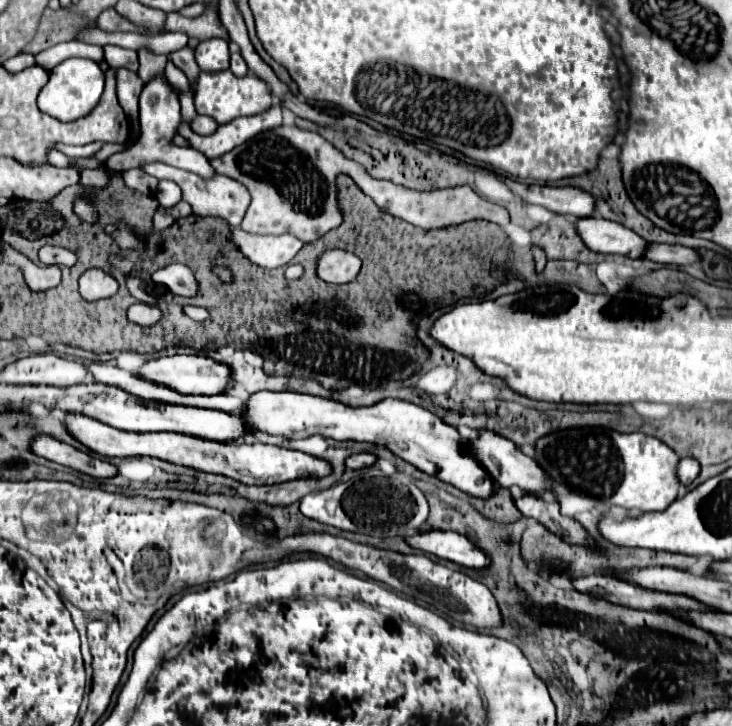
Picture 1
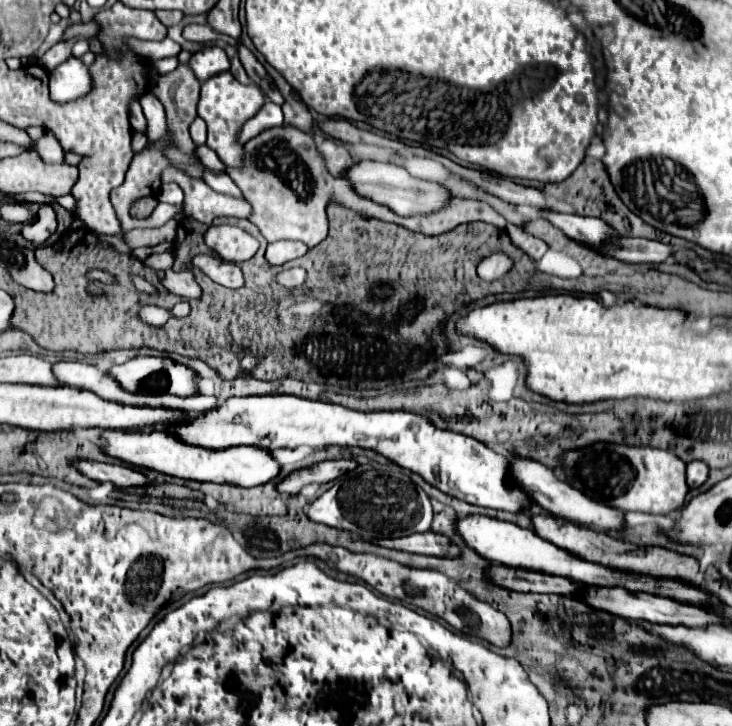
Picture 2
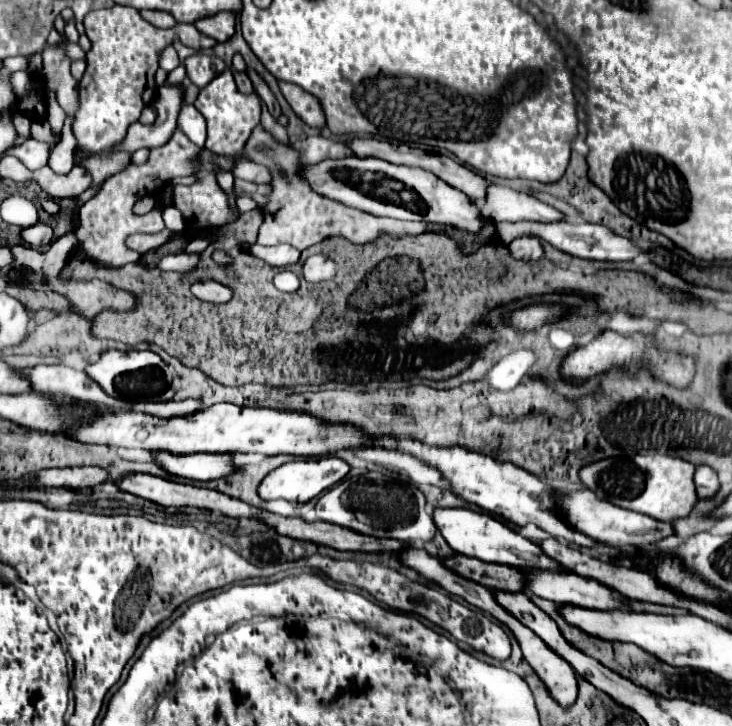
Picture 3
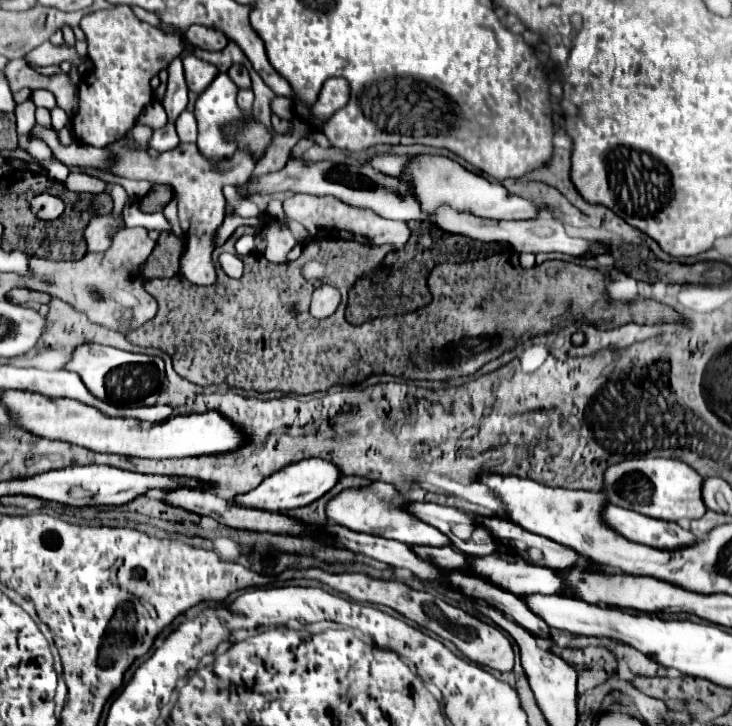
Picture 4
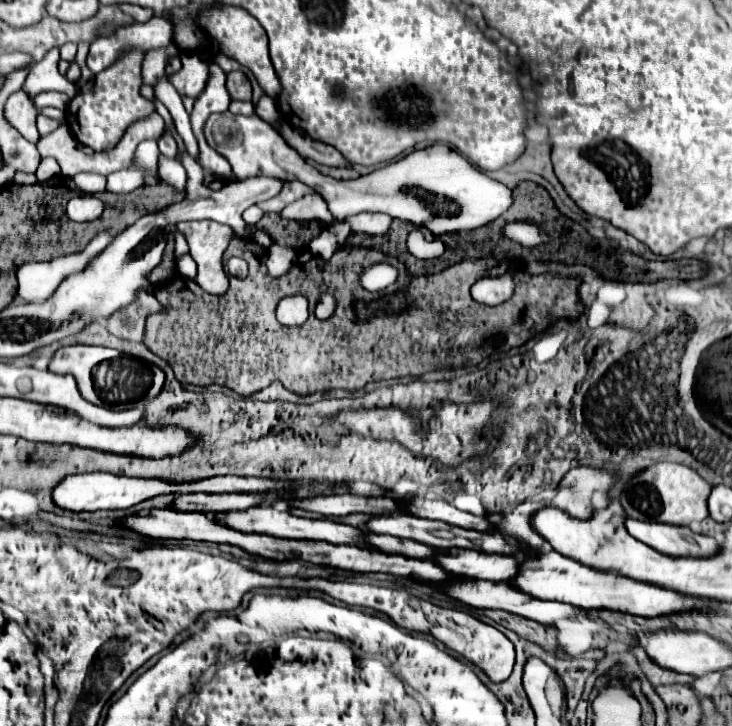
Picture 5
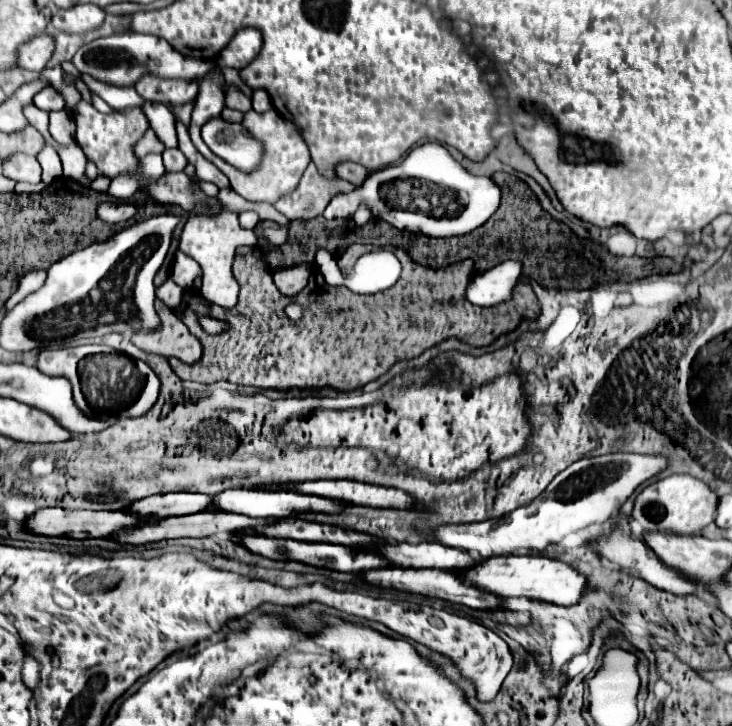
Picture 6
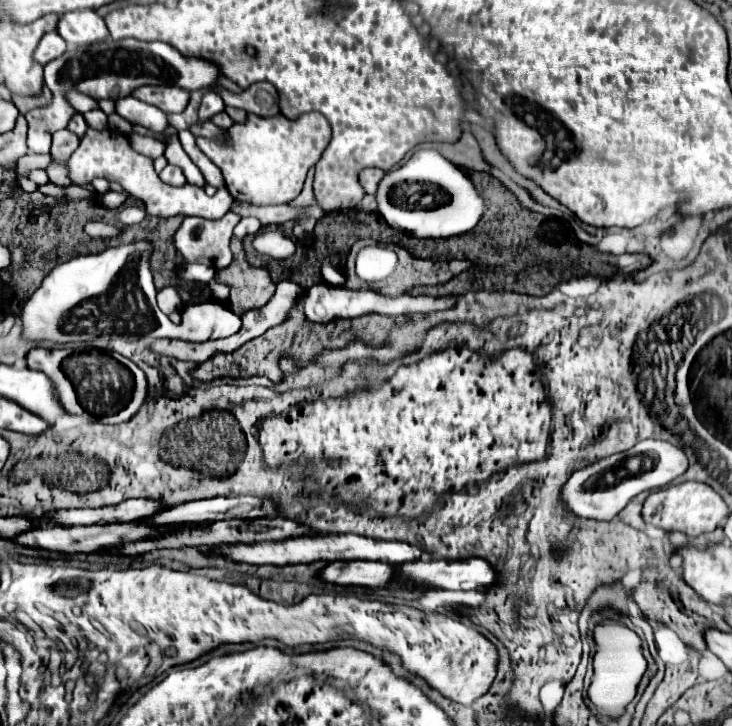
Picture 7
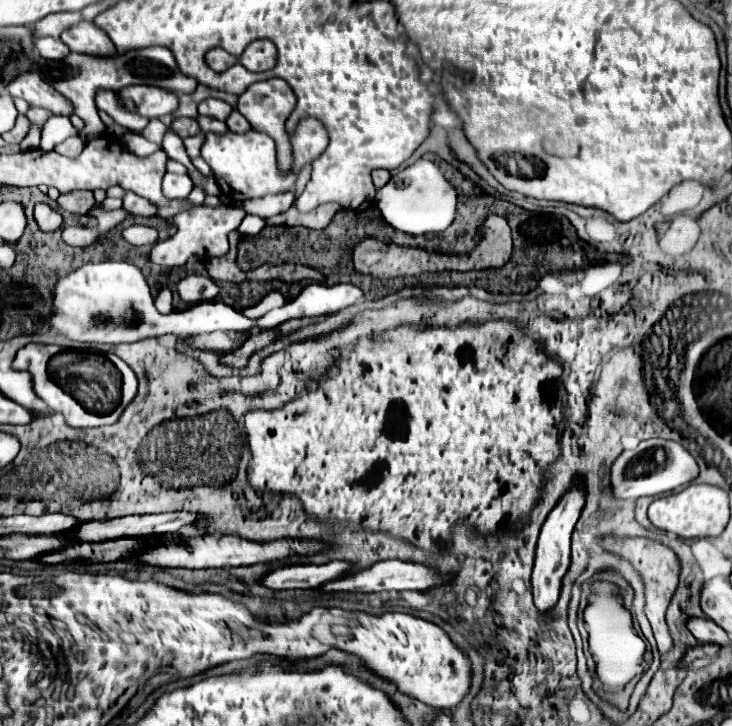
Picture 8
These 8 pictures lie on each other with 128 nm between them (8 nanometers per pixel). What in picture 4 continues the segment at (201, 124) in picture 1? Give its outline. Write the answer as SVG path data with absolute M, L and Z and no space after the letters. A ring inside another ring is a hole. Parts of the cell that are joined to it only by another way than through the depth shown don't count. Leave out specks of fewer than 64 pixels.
M184 110L178 120L176 120L176 130L178 130L178 136L180 136L180 142L196 142L196 134L198 134L198 128L196 128L196 118L192 112Z

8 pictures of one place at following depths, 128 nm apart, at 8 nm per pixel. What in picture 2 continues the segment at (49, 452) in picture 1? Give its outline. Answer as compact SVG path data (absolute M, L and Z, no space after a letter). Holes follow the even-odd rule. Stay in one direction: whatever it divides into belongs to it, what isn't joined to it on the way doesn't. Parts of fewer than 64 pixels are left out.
M78 460L76 468L86 474L88 478L96 482L112 482L116 488L132 488L132 486L150 486L152 478L148 478L144 472L124 466L124 464L100 464L100 462L88 462Z

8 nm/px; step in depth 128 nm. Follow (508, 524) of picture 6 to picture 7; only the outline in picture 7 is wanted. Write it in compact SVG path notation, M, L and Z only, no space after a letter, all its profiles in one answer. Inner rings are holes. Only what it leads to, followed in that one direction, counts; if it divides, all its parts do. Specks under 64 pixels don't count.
M642 440L634 448L612 454L582 470L576 470L562 490L562 500L580 518L612 520L634 496L644 490L658 490L688 470L686 454L666 440Z

